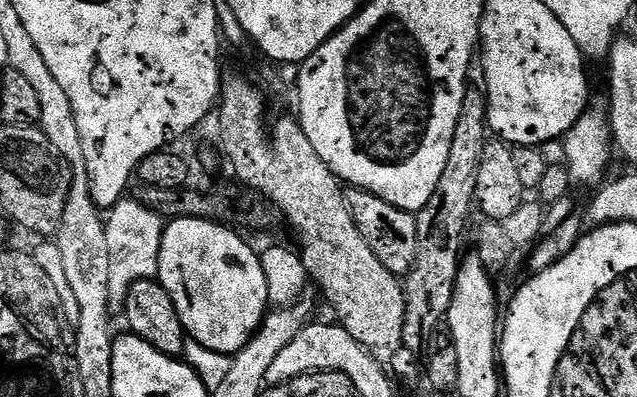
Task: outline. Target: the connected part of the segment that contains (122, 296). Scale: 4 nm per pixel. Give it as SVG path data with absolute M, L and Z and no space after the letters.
M121 199L113 209L107 210L106 248L110 250L110 287L108 308L120 311L128 298L130 287L139 281L150 281L160 276L160 248L162 235L166 231L165 218L159 217L150 207L134 199Z

